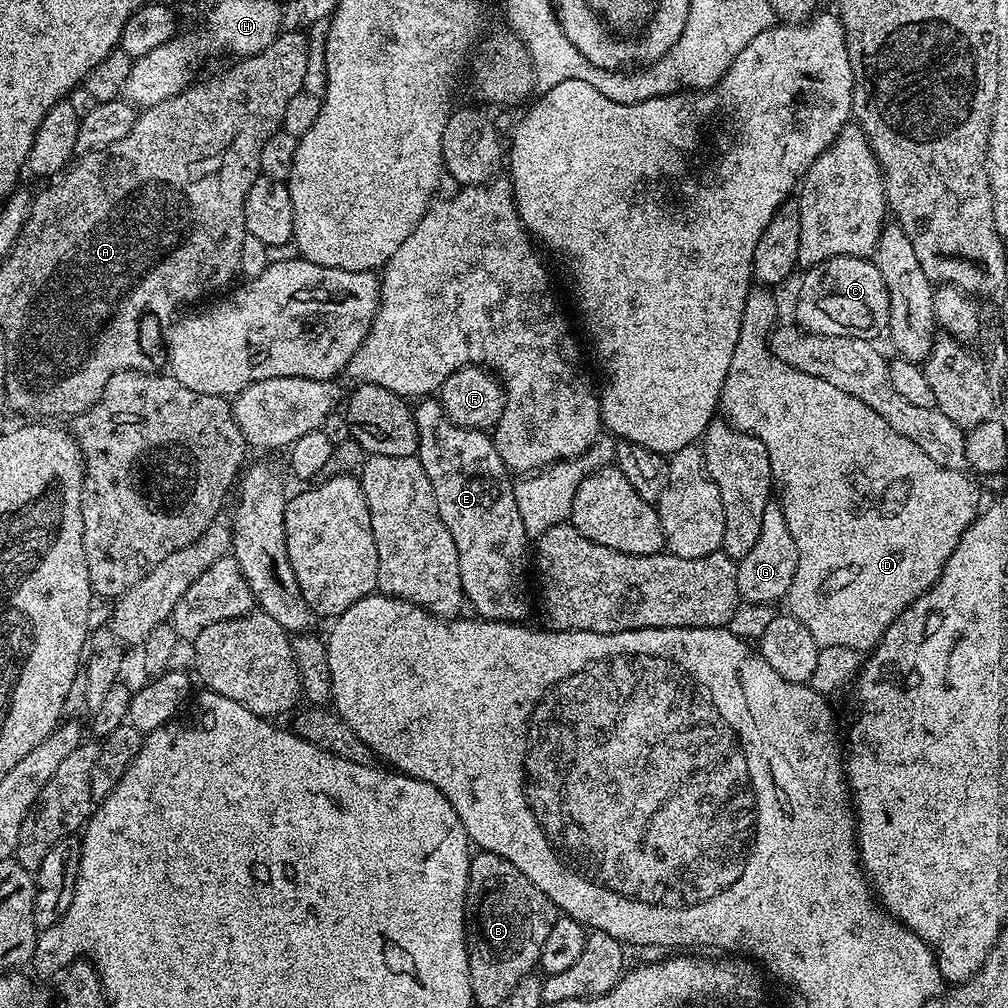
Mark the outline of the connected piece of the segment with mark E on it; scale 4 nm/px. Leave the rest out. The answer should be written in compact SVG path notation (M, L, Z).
M424 398L419 401L420 405L415 405L414 415L416 418L416 433L418 434L418 442L416 443L416 452L418 458L422 462L422 470L426 470L426 478L430 478L430 486L434 490L434 502L438 506L438 514L442 518L442 522L450 534L454 538L454 546L458 554L458 566L460 567L460 577L462 578L462 590L464 591L464 599L470 605L477 617L482 620L507 620L509 622L524 622L528 616L528 576L524 571L527 570L528 564L530 568L530 537L526 526L522 526L522 514L518 514L518 502L516 501L516 490L513 481L508 481L508 468L504 465L504 460L500 457L498 449L492 445L492 440L487 431L478 428L464 428L460 424L456 424L444 412L439 399Z

